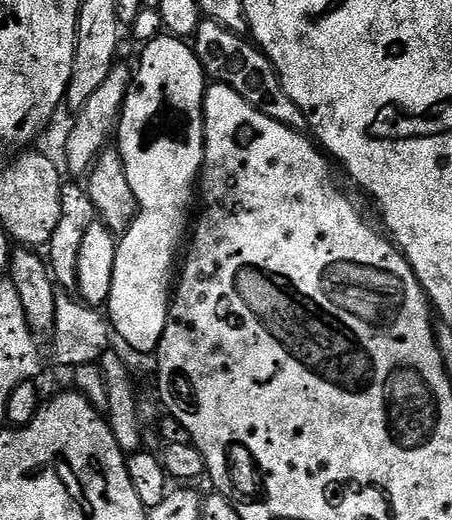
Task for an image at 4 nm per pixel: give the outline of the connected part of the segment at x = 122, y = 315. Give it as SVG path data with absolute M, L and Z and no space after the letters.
M161 33L158 38L143 44L141 51L144 52L140 55L140 68L135 68L118 120L118 150L126 169L126 181L130 181L130 189L134 189L136 216L118 239L114 280L106 304L106 315L115 336L117 333L132 350L150 355L159 348L162 333L166 329L170 292L174 287L172 262L176 259L176 246L184 230L185 235L189 230L188 206L192 203L192 195L194 199L200 169L204 166L206 76L193 48L183 38L171 33Z

